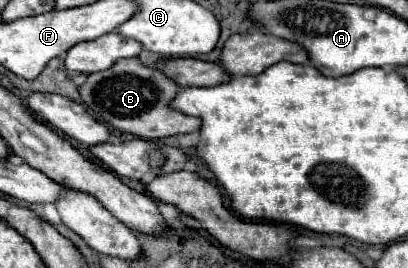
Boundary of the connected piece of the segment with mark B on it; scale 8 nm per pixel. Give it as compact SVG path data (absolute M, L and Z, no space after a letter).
M134 59L116 61L110 69L88 75L86 83L80 85L78 91L86 107L96 117L122 133L132 133L142 139L162 139L178 133L192 133L200 127L200 119L188 117L168 107L170 99L178 93L178 85L164 77L164 73L144 67Z

